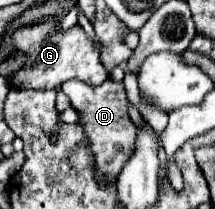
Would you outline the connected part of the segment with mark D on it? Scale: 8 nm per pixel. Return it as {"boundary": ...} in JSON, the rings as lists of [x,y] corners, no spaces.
{"boundary":[[[70,79],[61,85],[61,89],[70,98],[72,106],[80,112],[80,124],[84,126],[88,140],[92,144],[94,160],[98,166],[98,174],[106,174],[108,178],[116,178],[128,160],[128,156],[134,150],[134,136],[136,126],[128,116],[126,110],[126,90],[124,84],[116,84],[112,80],[104,82],[98,88],[92,88],[88,84],[78,80]]]}

